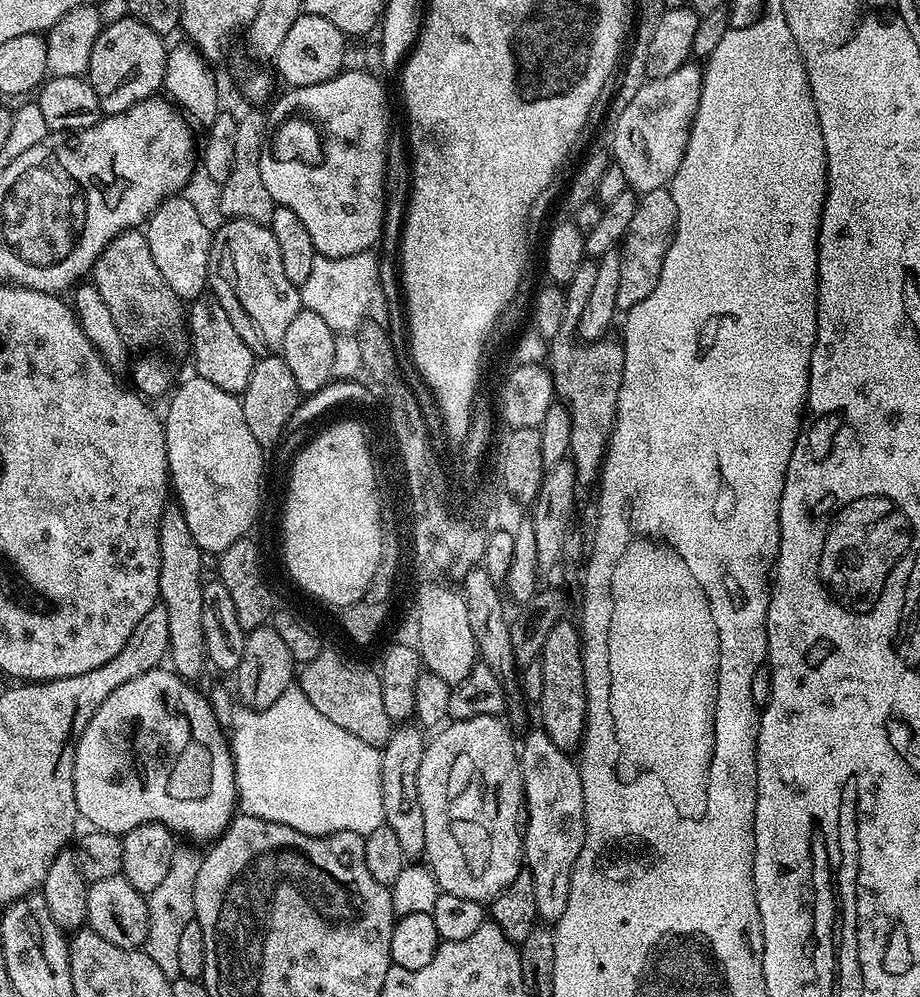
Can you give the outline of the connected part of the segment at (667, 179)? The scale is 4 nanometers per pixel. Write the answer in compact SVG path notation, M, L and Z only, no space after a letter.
M695 63L683 64L674 74L666 74L666 78L648 80L638 90L638 94L630 99L630 104L618 112L616 125L612 128L611 155L614 157L615 167L622 170L627 187L643 194L650 190L671 185L674 174L686 154L688 135L692 129L692 123L698 110L700 101L700 87L704 81L703 71L695 68Z

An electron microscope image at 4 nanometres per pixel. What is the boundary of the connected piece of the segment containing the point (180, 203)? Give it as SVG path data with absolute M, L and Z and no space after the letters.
M177 194L161 200L146 221L146 235L154 266L166 278L166 286L174 290L181 301L191 302L205 295L208 284L208 259L212 256L212 236L200 217L200 212L187 200L187 195Z

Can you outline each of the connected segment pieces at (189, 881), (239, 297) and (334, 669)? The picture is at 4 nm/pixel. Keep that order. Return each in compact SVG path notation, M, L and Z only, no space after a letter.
M178 846L173 855L169 873L162 878L162 882L147 895L147 938L145 940L144 951L147 956L154 959L158 968L170 981L174 981L180 976L179 969L179 939L182 935L183 927L196 917L194 910L194 885L201 869L203 857L198 851L184 846Z
M228 218L223 223L220 232L225 236L224 242L228 246L236 278L232 292L241 310L248 315L253 330L268 347L265 349L279 349L286 338L287 327L302 311L302 305L299 287L292 284L290 278L286 278L286 270L282 270L282 250L278 250L278 238L274 238L269 225L253 220Z
M335 654L326 657L317 656L311 660L303 669L304 673L299 673L298 688L307 696L308 701L324 715L327 720L334 722L342 730L354 734L362 742L369 744L371 748L380 750L388 739L391 738L394 729L394 722L386 714L386 706L382 702L382 686L380 677L375 667L367 668L364 664L355 664L352 660L339 660Z

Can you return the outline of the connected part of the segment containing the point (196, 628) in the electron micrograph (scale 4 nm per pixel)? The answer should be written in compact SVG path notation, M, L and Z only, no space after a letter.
M165 507L164 517L160 523L160 600L169 614L168 652L171 667L177 676L189 678L196 676L206 668L206 615L204 616L204 560L198 542L194 542L194 534L190 534L190 526L186 526L186 518L180 513L179 507Z

